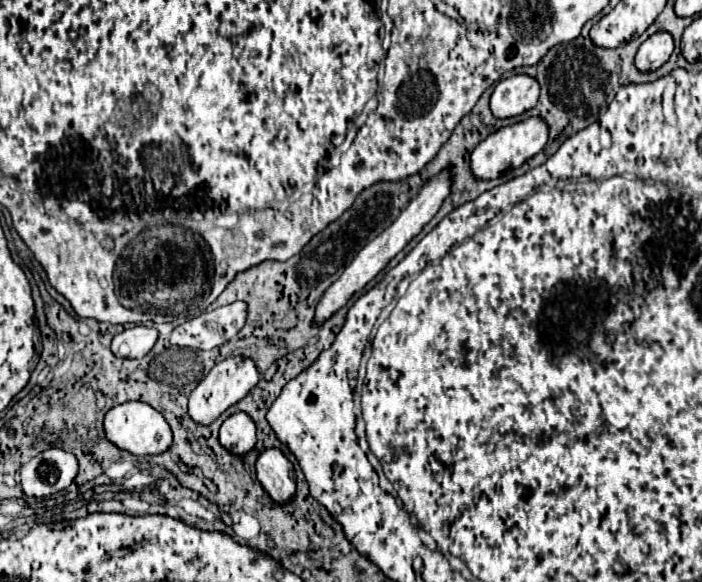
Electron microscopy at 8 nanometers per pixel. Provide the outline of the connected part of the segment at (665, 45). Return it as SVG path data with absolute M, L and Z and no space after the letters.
M659 31L641 43L635 55L635 65L641 73L649 73L659 69L671 57L671 53L673 53L671 35L665 31Z

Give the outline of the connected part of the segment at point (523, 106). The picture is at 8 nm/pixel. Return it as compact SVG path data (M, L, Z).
M513 75L495 85L489 105L493 117L505 119L533 109L537 99L539 99L537 81L527 75Z

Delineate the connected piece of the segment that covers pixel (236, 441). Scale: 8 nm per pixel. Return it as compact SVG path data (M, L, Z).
M235 413L227 417L221 425L219 441L227 451L235 455L245 455L255 447L255 441L257 441L253 419L247 413Z

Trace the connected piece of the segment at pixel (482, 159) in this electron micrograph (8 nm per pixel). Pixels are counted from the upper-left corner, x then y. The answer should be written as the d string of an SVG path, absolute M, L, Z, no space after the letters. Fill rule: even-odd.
M529 117L527 121L501 127L501 131L491 133L485 141L481 141L471 151L471 163L469 163L471 173L473 173L473 177L477 177L481 181L497 179L505 171L521 167L527 159L531 159L533 155L537 155L545 147L545 143L547 143L547 125L539 117Z

